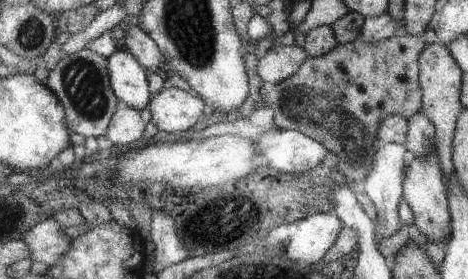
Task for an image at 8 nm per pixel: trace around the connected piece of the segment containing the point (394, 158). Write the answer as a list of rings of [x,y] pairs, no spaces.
[[[381,142],[380,149],[375,153],[375,164],[371,174],[364,183],[364,192],[370,196],[370,199],[372,199],[377,207],[375,224],[378,242],[384,238],[392,237],[395,233],[398,233],[400,227],[402,227],[403,219],[400,217],[399,207],[404,199],[404,182],[406,177],[404,172],[406,167],[404,168],[404,165],[406,165],[409,158],[410,155],[407,145],[394,142]]]

